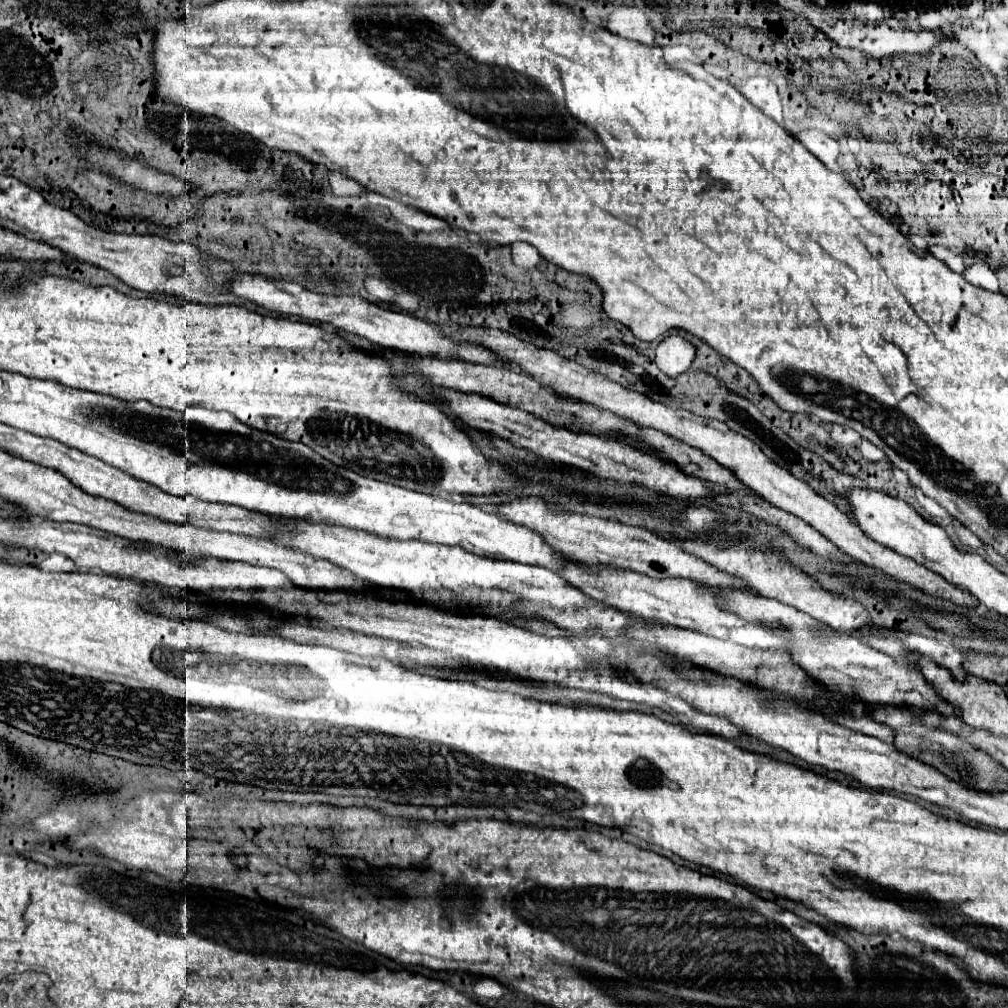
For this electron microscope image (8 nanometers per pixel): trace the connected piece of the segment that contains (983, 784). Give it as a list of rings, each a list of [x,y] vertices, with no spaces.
[[[879,705],[879,711],[875,711],[875,721],[885,723],[889,727],[893,727],[897,731],[895,737],[895,747],[923,763],[933,765],[935,769],[939,769],[941,773],[945,773],[947,777],[951,775],[951,779],[957,779],[961,785],[971,785],[973,789],[981,789],[981,791],[989,791],[989,789],[997,789],[991,785],[991,773],[997,771],[997,763],[993,763],[985,753],[971,749],[971,745],[967,745],[963,739],[957,739],[955,735],[941,731],[941,729],[931,729],[927,725],[923,725],[913,713],[899,709],[899,707],[891,707],[891,705]]]

